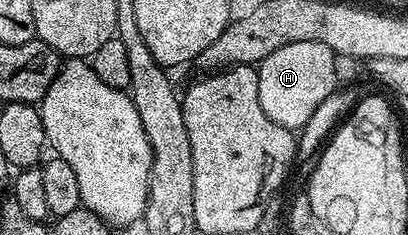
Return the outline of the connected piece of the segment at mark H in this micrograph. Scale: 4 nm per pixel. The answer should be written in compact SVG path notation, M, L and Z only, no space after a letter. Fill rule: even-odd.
M299 40L299 44L283 44L283 48L271 52L271 56L267 56L256 67L259 80L259 104L263 104L263 112L267 112L267 116L275 120L275 124L300 132L314 115L319 104L338 89L337 62L339 63L338 55L334 54L331 48L327 48L327 44L319 44L311 40Z

